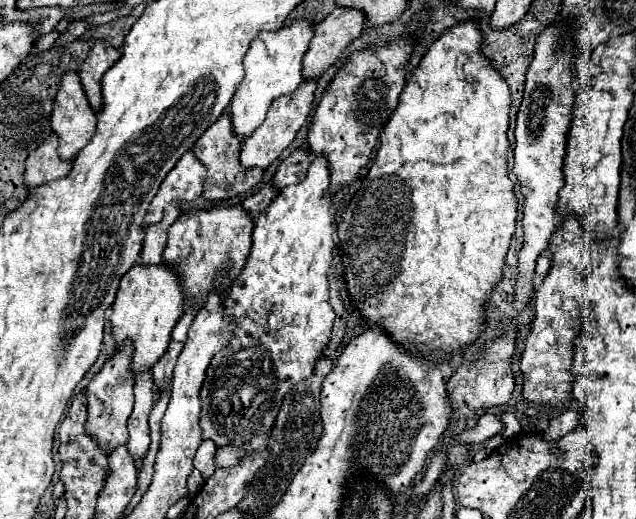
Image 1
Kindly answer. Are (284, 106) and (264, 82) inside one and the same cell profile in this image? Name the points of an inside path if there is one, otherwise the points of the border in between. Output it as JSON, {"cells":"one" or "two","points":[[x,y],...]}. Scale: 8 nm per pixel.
{"cells":"two","points":[[242,142],[248,140],[254,134],[255,129],[258,129],[259,125],[263,123],[273,101],[279,97],[294,93],[304,80]]}

